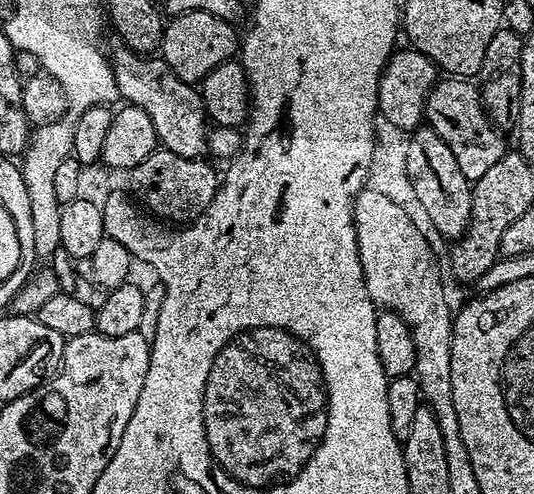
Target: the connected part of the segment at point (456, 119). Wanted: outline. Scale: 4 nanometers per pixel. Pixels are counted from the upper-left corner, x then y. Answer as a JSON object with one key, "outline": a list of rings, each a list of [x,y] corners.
{"outline":[[[442,77],[426,98],[425,122],[433,131],[440,133],[440,138],[460,164],[460,173],[471,181],[482,179],[492,169],[492,165],[501,163],[508,147],[502,140],[503,132],[491,123],[482,107],[482,92],[474,87],[466,77]]]}

